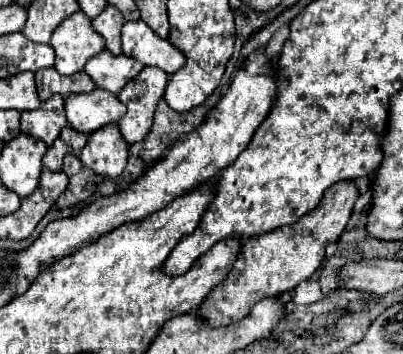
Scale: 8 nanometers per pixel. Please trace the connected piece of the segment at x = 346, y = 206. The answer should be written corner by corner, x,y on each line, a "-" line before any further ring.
339,181
327,189
327,195
323,195
319,207
303,215
303,219
299,219
297,223
279,227
267,235
245,239
233,271
219,287
215,287
207,295
205,303
199,309
199,315
213,327
229,325
243,319
259,299
281,295
297,287
301,281
309,279
325,259
325,247
341,237
353,213
357,197
359,189
353,181

